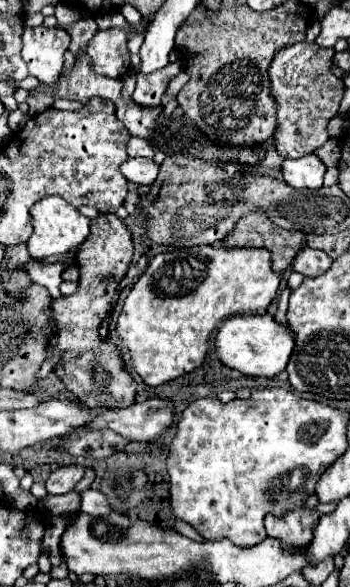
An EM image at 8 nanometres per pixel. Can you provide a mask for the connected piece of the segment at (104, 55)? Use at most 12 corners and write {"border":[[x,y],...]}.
{"border":[[97,31],[87,43],[91,69],[119,79],[131,69],[127,33]]}

